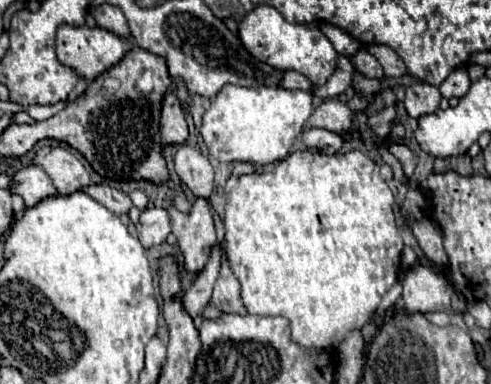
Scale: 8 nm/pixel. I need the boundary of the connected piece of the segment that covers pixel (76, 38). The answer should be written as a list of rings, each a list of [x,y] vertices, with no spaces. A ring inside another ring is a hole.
[[[60,26],[56,32],[56,54],[58,60],[62,60],[62,64],[74,68],[82,78],[94,80],[98,74],[106,72],[112,64],[116,64],[118,60],[122,60],[122,56],[132,48],[132,40],[114,36],[112,32],[106,32],[102,28],[74,28],[74,26]]]

